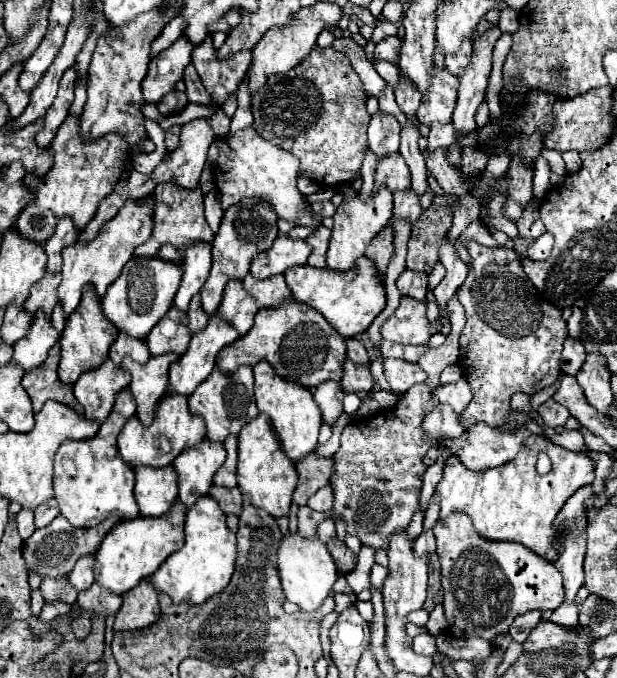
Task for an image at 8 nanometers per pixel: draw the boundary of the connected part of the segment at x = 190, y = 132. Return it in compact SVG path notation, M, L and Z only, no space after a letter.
M197 118L181 126L179 146L153 170L151 178L159 182L175 182L183 188L197 188L205 166L207 150L215 140L209 118Z

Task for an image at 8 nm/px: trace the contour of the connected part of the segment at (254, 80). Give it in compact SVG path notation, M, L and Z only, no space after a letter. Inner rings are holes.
M317 2L315 6L301 8L301 12L293 16L293 22L271 28L261 38L261 42L253 48L253 62L249 68L251 70L251 82L249 82L251 94L255 92L255 88L259 88L259 84L263 84L263 80L267 80L269 74L281 74L281 72L291 70L295 64L299 64L299 60L303 60L313 50L319 34L327 28L327 22L337 24L341 16L343 16L343 10L335 2Z

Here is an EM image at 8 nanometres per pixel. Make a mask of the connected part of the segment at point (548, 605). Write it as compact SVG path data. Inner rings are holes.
M453 512L447 518L439 518L433 532L441 564L443 606L453 636L477 636L481 634L479 626L485 626L481 638L493 642L497 634L509 630L519 614L529 610L555 610L563 602L561 576L549 560L535 556L535 552L523 548L523 544L495 542L479 536L465 512ZM459 618L467 620L467 628L457 628L455 622Z

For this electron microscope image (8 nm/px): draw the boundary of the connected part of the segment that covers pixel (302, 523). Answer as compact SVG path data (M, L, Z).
M309 506L299 508L299 534L301 536L313 536L317 524L323 520L323 512L315 512Z

